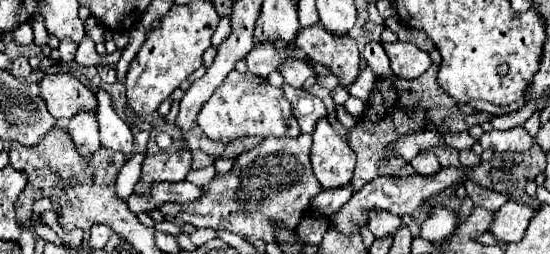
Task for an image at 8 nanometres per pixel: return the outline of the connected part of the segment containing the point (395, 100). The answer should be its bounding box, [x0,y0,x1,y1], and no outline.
[348,64,492,192]

